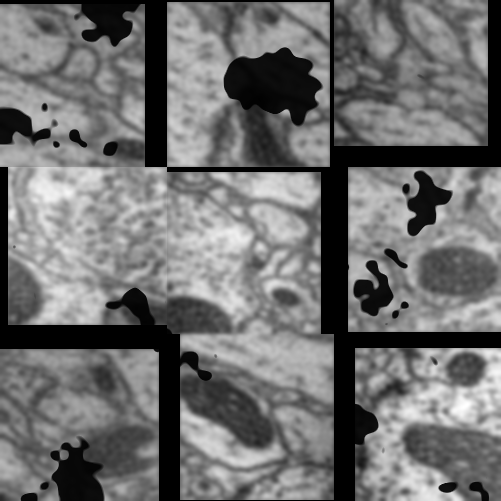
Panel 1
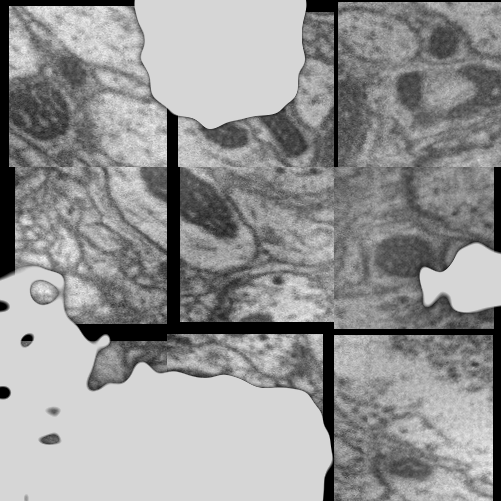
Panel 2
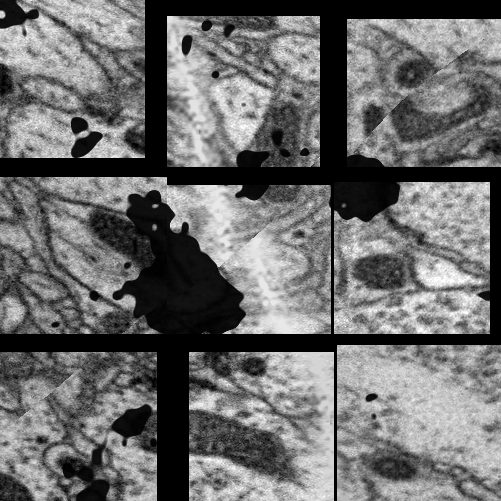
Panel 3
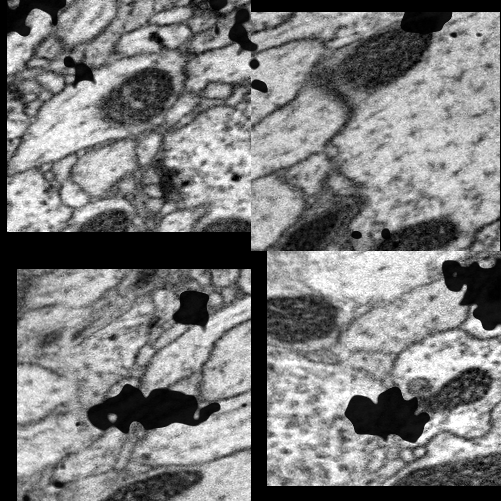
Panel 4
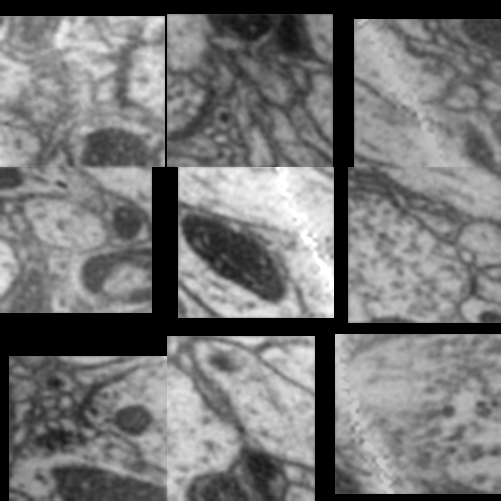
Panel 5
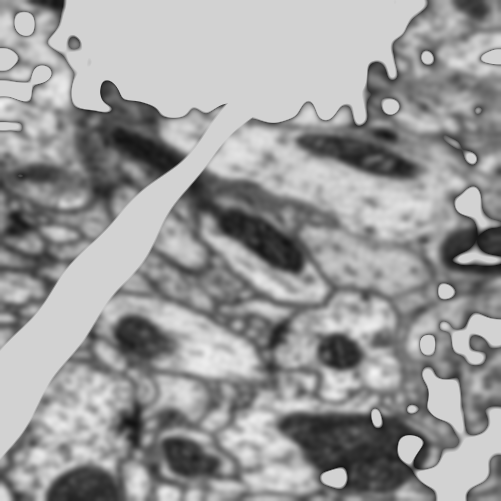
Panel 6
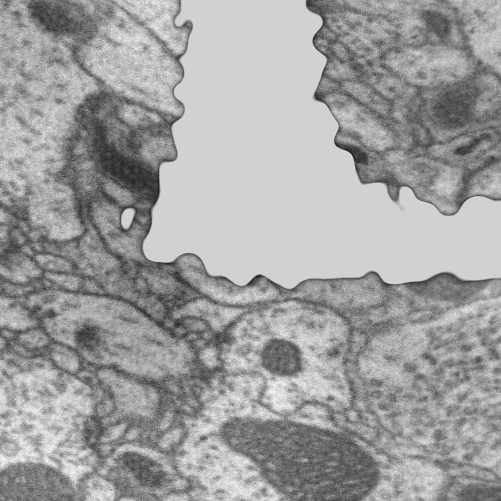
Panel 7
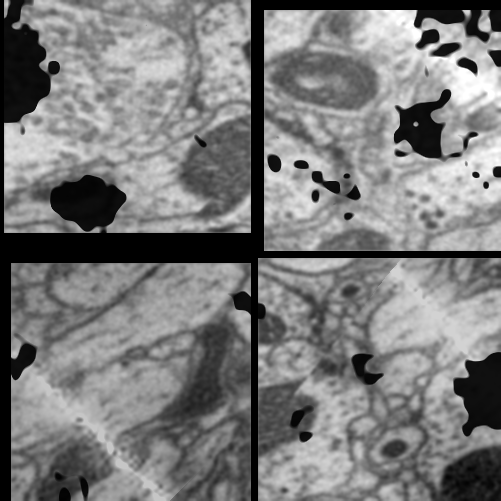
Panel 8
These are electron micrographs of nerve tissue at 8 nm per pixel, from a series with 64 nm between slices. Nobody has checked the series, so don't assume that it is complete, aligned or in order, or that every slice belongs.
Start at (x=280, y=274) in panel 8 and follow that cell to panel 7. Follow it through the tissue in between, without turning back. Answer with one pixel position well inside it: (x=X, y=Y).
(x=219, y=318)

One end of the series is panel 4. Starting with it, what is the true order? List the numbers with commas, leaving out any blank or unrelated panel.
4, 6, 7, 1, 8, 5, 2, 3

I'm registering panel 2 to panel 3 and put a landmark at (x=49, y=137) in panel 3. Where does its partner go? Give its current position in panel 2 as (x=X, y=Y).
(x=118, y=119)

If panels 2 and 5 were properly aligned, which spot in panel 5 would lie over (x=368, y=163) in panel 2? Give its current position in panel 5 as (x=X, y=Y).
(x=65, y=50)

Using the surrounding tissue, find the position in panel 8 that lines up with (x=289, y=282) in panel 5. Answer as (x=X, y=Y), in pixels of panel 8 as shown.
(x=37, y=483)

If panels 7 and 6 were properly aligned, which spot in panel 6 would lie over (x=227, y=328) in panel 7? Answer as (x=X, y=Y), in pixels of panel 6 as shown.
(x=285, y=326)

